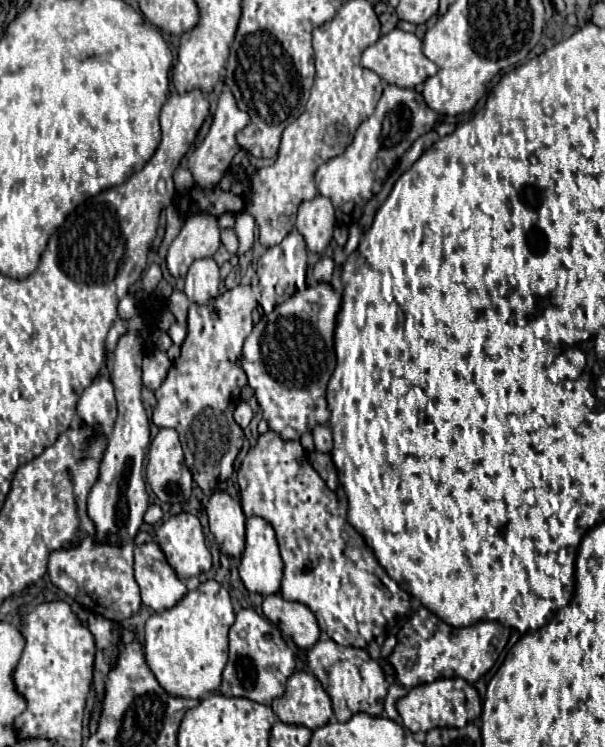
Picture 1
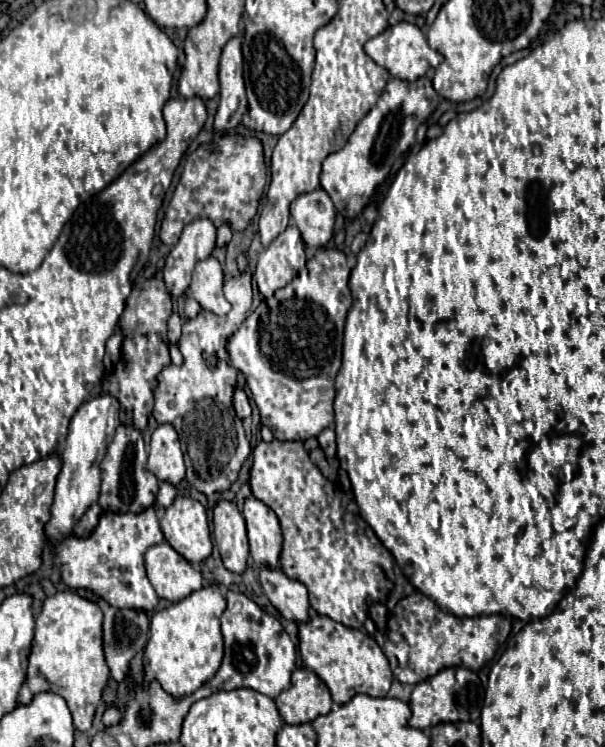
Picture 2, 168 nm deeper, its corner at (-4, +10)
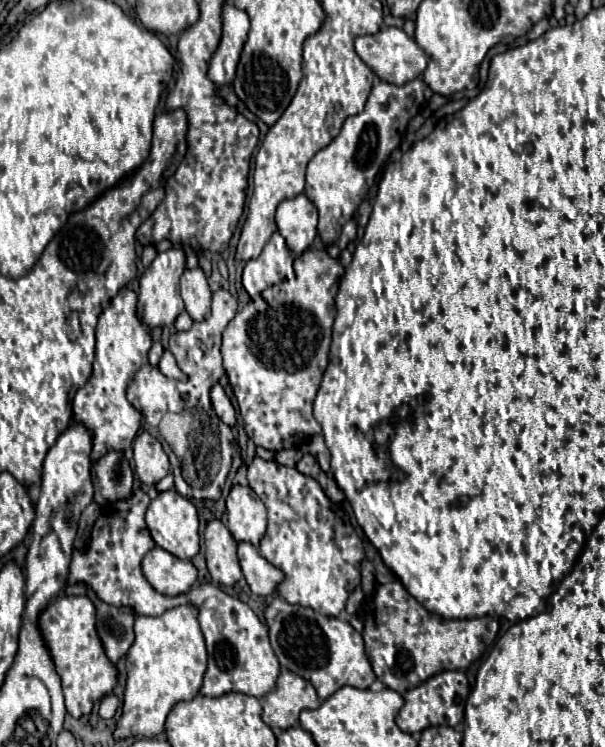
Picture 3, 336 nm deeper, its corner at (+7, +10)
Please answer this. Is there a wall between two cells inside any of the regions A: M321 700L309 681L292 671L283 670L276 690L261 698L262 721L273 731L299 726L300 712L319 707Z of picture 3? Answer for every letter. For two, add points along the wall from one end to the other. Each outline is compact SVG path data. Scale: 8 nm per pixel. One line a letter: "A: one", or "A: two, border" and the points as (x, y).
A: one

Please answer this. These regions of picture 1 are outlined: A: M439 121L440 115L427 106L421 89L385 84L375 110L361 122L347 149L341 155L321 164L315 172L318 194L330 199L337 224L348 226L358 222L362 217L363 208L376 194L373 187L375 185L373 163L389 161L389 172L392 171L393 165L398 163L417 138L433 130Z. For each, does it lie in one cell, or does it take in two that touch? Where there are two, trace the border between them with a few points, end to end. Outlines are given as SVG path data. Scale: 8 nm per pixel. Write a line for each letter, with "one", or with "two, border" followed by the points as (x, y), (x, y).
A: one

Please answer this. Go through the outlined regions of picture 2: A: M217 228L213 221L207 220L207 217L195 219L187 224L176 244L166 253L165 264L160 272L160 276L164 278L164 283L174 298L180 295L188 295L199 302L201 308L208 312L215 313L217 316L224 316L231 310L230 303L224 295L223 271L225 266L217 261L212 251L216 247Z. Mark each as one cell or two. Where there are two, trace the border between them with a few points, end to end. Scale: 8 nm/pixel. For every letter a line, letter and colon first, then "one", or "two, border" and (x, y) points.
A: two, border (211, 254), (200, 260), (193, 267), (187, 294)

